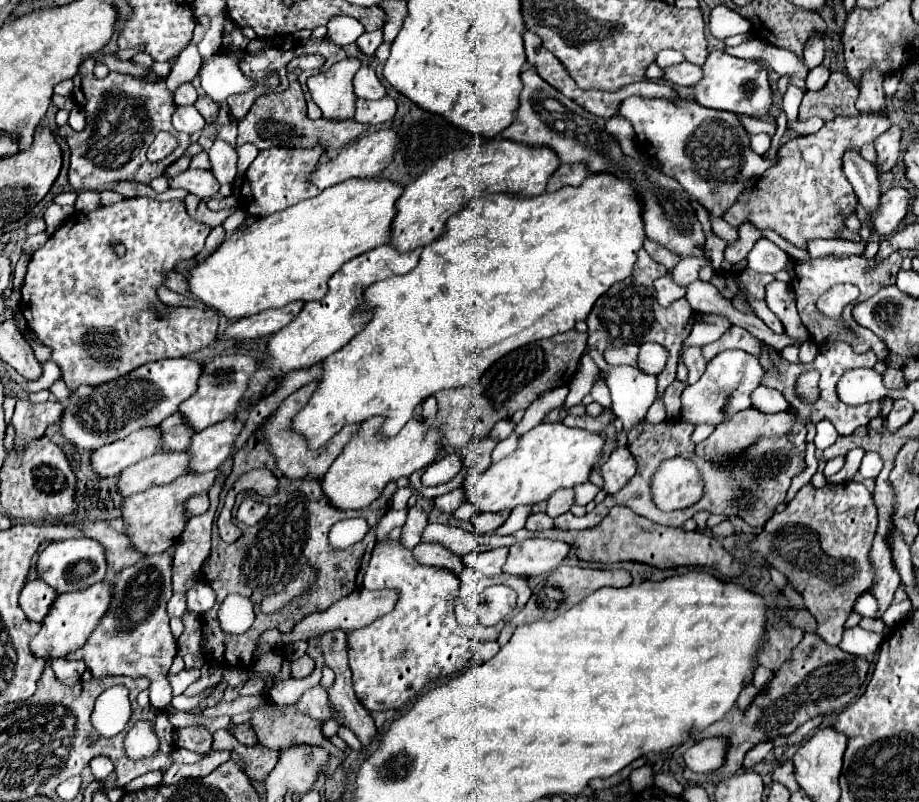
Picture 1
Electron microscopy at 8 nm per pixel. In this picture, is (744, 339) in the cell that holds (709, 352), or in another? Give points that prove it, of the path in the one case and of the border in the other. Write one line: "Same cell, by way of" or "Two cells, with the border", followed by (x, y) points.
Same cell, by way of (714, 347), (739, 345)

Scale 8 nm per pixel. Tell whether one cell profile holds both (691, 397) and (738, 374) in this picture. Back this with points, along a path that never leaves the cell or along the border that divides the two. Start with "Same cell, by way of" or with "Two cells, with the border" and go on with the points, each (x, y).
Same cell, by way of (719, 401)

